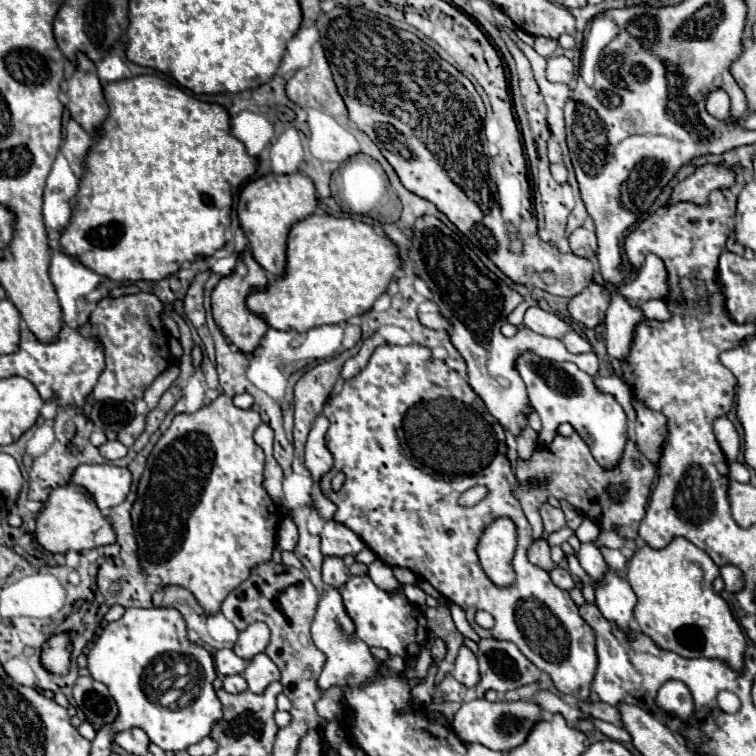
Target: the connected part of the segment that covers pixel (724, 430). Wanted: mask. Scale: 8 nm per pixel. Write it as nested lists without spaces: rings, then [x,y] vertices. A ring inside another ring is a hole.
[[[720,416],[718,420],[714,420],[714,434],[716,434],[716,440],[718,440],[722,452],[726,454],[728,462],[734,462],[740,452],[740,436],[738,436],[734,424],[726,416]]]

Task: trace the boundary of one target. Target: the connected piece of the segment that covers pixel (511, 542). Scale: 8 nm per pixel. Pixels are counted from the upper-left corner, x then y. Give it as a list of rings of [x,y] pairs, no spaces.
[[[498,518],[488,526],[478,544],[478,556],[488,578],[496,586],[510,586],[514,582],[514,570],[510,560],[516,550],[516,528],[512,520]]]

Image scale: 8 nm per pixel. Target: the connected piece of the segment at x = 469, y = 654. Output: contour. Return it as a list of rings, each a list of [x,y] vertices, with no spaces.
[[[462,646],[462,648],[458,650],[452,676],[454,676],[458,682],[462,682],[464,686],[468,686],[468,688],[474,686],[474,684],[480,680],[476,656],[474,656],[474,652],[472,652],[468,646]]]

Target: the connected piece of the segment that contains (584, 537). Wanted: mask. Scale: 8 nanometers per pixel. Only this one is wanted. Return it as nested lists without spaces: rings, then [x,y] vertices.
[[[584,518],[584,522],[582,522],[580,528],[576,530],[576,536],[578,536],[578,540],[580,540],[582,544],[594,542],[594,540],[598,538],[598,534],[600,534],[600,528],[598,528],[592,520],[588,520],[588,518]]]

